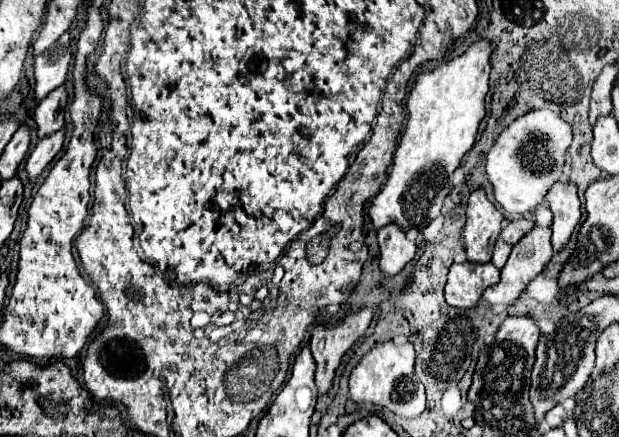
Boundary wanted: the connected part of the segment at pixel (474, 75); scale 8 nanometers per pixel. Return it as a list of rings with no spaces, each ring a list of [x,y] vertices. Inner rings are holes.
[[[478,41],[468,47],[466,53],[462,53],[458,59],[452,59],[448,63],[442,63],[434,71],[426,71],[418,75],[408,99],[406,99],[406,109],[408,109],[408,121],[406,127],[400,135],[392,169],[388,175],[388,181],[384,189],[374,197],[370,205],[370,219],[374,229],[386,227],[390,223],[396,223],[402,231],[378,231],[378,247],[380,247],[380,259],[378,267],[384,273],[384,277],[394,277],[396,273],[402,271],[402,267],[414,259],[416,255],[416,245],[406,239],[404,231],[410,229],[424,229],[428,223],[432,223],[440,215],[442,207],[442,197],[440,191],[448,185],[450,173],[460,165],[460,159],[472,149],[476,131],[480,121],[484,119],[484,97],[488,93],[488,75],[490,75],[490,53],[492,47],[488,41]]]

